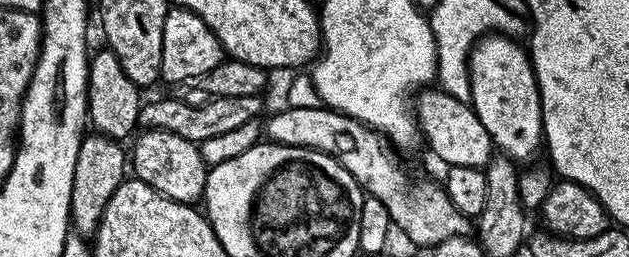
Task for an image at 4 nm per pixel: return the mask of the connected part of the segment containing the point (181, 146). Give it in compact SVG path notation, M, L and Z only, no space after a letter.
M157 129L143 130L133 140L133 143L133 174L140 181L147 183L152 189L156 189L156 193L160 193L177 203L188 203L191 205L197 204L197 199L199 202L205 196L208 168L199 144L188 141L171 131L159 131Z

